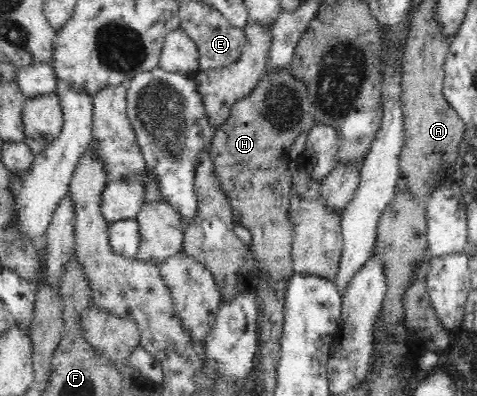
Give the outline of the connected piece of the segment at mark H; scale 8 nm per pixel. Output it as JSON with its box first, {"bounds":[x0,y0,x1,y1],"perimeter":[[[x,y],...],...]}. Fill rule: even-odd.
{"bounds":[209,60,317,283],"perimeter":[[[271,60],[266,63],[266,71],[249,95],[237,100],[232,105],[227,121],[216,130],[216,135],[209,147],[220,188],[226,193],[232,207],[234,221],[246,227],[252,233],[251,248],[258,269],[270,281],[286,283],[293,277],[291,250],[293,226],[289,221],[291,193],[291,173],[289,172],[290,151],[301,133],[309,133],[317,121],[313,119],[311,100],[307,87],[295,78],[290,68],[274,71]]]}

